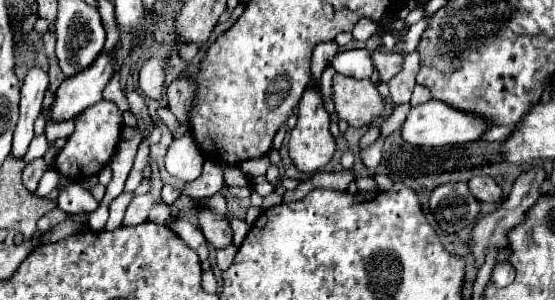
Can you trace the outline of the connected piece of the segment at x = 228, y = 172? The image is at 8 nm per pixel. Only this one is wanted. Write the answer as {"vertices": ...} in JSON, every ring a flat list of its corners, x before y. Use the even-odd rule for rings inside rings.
{"vertices":[[232,165,222,166,224,182,228,186,251,187,250,180,242,173,240,168]]}

